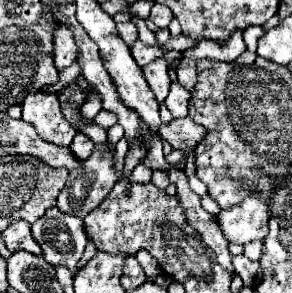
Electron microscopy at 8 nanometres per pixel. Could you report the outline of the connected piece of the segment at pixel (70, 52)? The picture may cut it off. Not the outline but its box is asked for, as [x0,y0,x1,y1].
[54,26,78,70]

